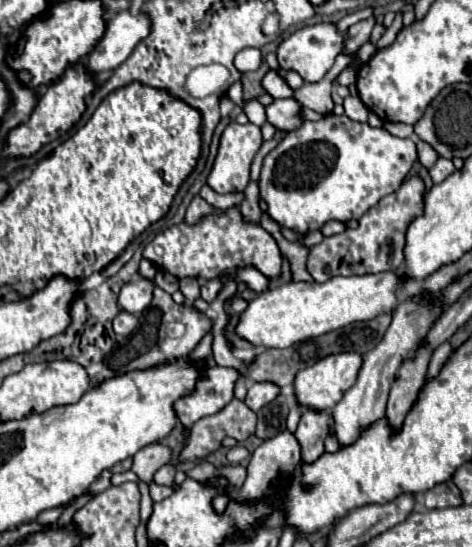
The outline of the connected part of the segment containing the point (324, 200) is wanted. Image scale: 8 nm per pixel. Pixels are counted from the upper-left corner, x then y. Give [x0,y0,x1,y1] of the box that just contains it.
[258,114,416,234]

